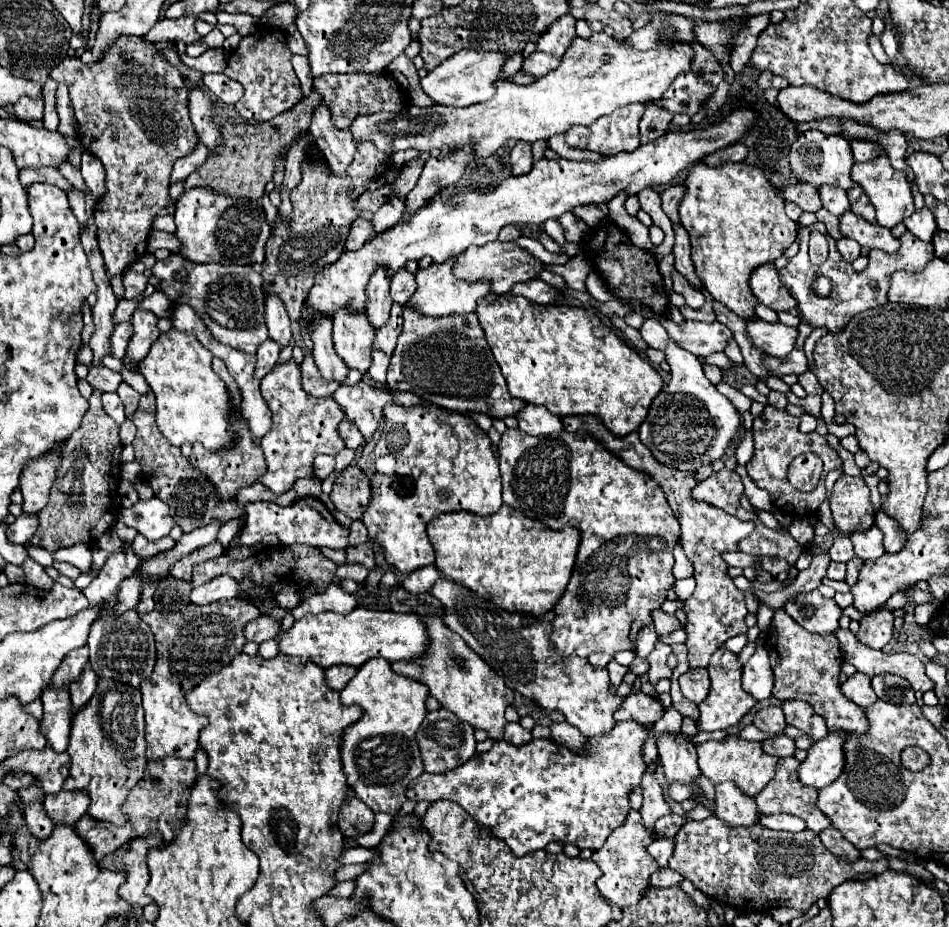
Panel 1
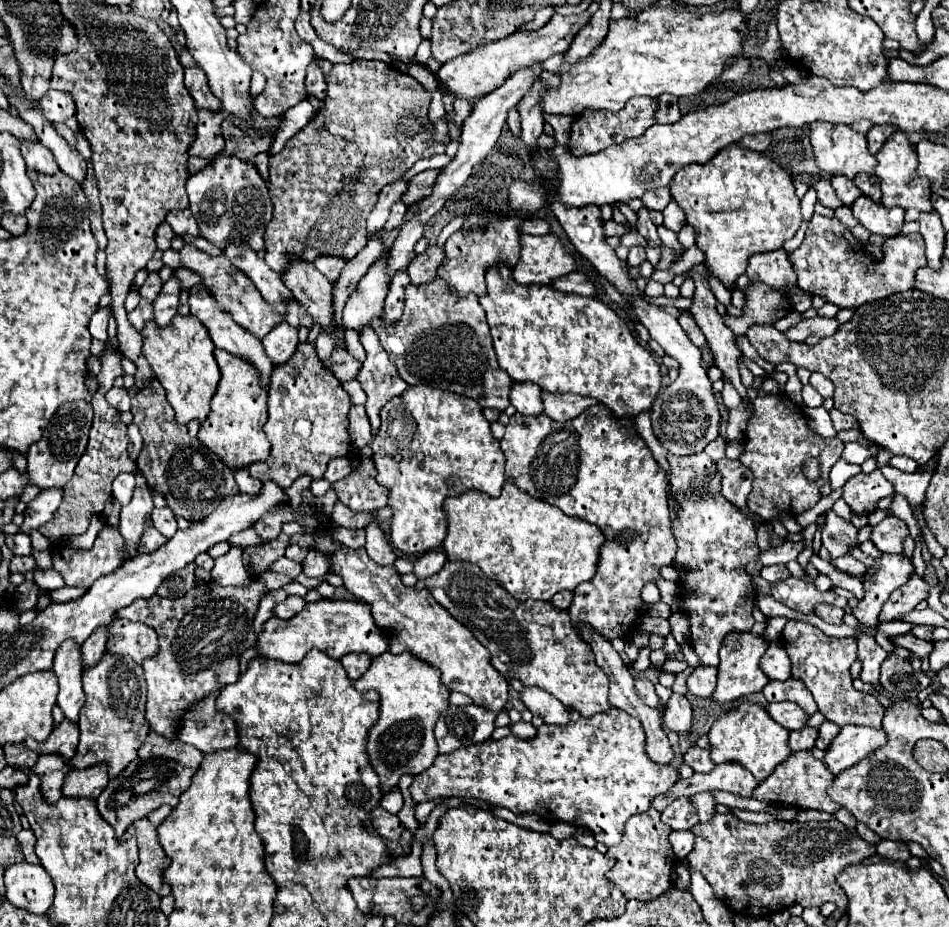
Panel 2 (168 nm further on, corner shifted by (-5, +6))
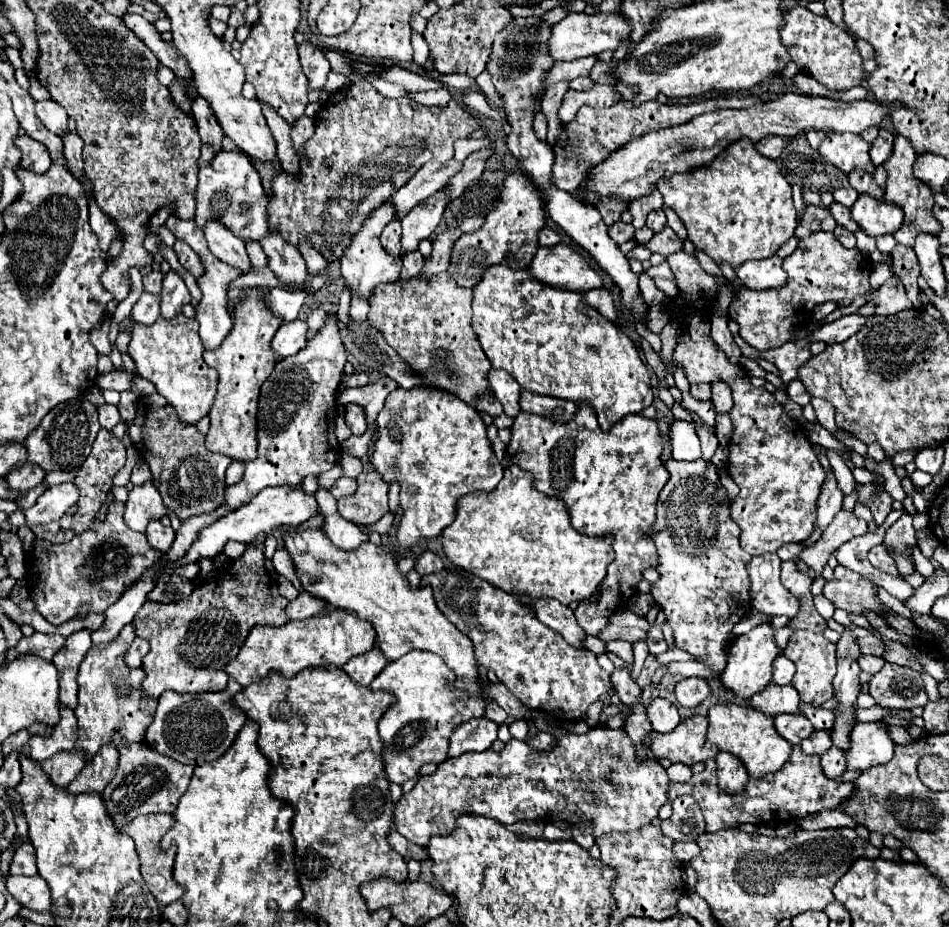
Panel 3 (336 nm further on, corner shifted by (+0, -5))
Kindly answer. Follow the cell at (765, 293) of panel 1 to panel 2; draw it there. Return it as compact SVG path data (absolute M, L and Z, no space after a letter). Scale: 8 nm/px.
M784 248L776 252L762 252L754 254L748 262L746 276L752 282L764 282L776 290L780 290L784 296L790 298L792 306L798 312L806 312L812 306L812 296L802 292L796 286L796 272L788 260L788 252Z

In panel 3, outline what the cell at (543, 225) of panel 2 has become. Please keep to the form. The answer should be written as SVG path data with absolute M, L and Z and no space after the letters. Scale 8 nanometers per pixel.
M543 227L543 229L539 231L539 245L553 247L553 245L557 245L557 243L559 243L559 235L557 235L553 229Z

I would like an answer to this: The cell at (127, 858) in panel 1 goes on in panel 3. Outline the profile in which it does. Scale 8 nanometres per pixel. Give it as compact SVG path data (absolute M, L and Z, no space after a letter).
M141 815L135 817L129 825L125 825L123 833L127 833L135 845L137 845L137 853L139 853L139 861L141 861L141 875L149 887L149 891L153 893L153 897L157 899L159 905L171 905L175 901L179 901L179 897L183 895L181 885L175 885L173 881L173 859L175 859L175 849L167 849L161 851L159 849L159 841L163 839L163 835L167 833L167 829L173 825L173 817L171 815Z

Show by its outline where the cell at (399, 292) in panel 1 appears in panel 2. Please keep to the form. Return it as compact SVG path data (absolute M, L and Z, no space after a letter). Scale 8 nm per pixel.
M428 246L424 254L418 254L410 266L408 266L408 274L412 284L426 284L432 282L436 278L436 270L440 266L440 262L444 260L444 250L442 246Z

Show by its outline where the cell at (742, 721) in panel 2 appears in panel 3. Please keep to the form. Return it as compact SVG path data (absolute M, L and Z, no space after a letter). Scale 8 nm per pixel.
M721 703L709 709L709 729L707 739L719 747L719 751L735 755L747 769L749 777L761 779L769 773L777 773L785 761L791 755L793 745L785 741L775 729L773 719L763 717L763 713L757 713L753 707L739 707L735 703Z

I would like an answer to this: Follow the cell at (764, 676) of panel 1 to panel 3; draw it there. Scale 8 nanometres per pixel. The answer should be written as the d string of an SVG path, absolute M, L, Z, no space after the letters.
M779 655L773 661L773 683L789 685L793 679L793 673L795 673L795 665L785 655Z

